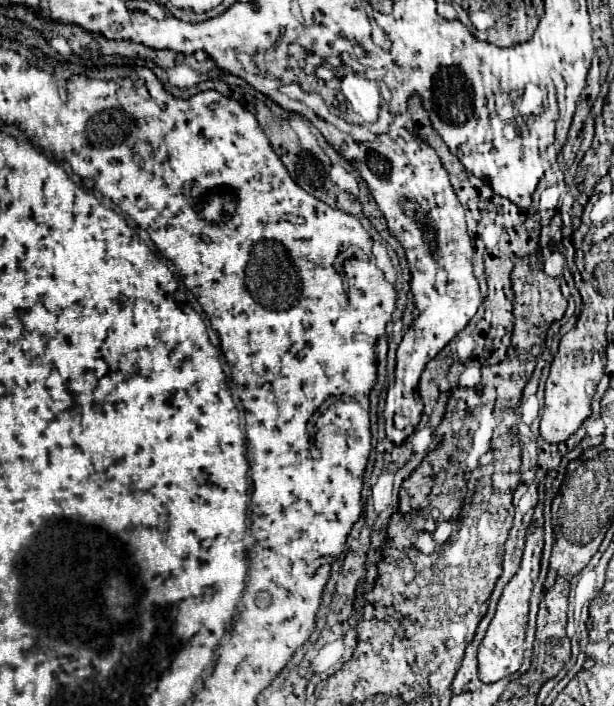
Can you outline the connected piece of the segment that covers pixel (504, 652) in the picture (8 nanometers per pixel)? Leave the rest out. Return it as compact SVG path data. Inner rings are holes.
M526 534L526 548L524 548L520 570L516 572L516 576L504 588L502 598L498 602L496 616L492 618L492 622L486 630L486 636L478 646L478 676L486 684L514 674L522 664L526 622L528 622L528 612L530 612L528 606L530 606L530 598L532 598L534 578L538 578L538 572L540 572L542 548L544 548L544 536L542 534Z

